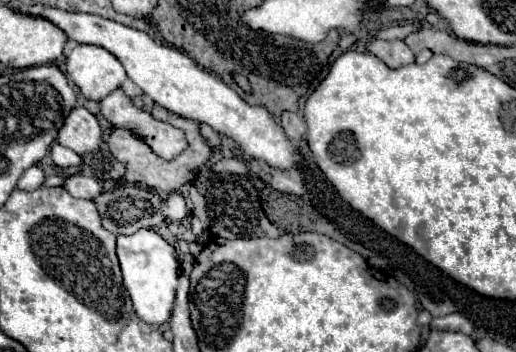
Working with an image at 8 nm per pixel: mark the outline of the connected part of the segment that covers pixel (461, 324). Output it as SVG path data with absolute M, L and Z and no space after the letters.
M452 313L443 317L433 318L431 328L460 331L466 335L471 335L476 330L474 324L467 317L460 313Z

